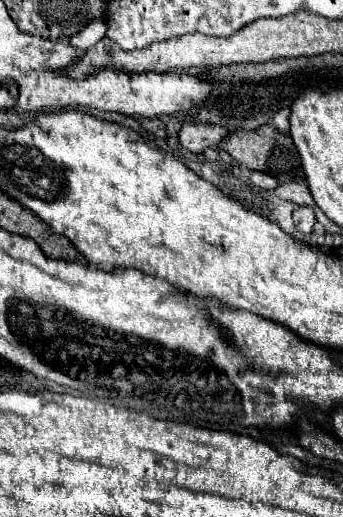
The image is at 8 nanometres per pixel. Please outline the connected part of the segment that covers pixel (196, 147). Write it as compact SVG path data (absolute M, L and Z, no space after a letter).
M184 123L180 129L180 145L192 153L204 153L208 147L218 149L220 141L228 135L228 129L222 125L196 125Z

